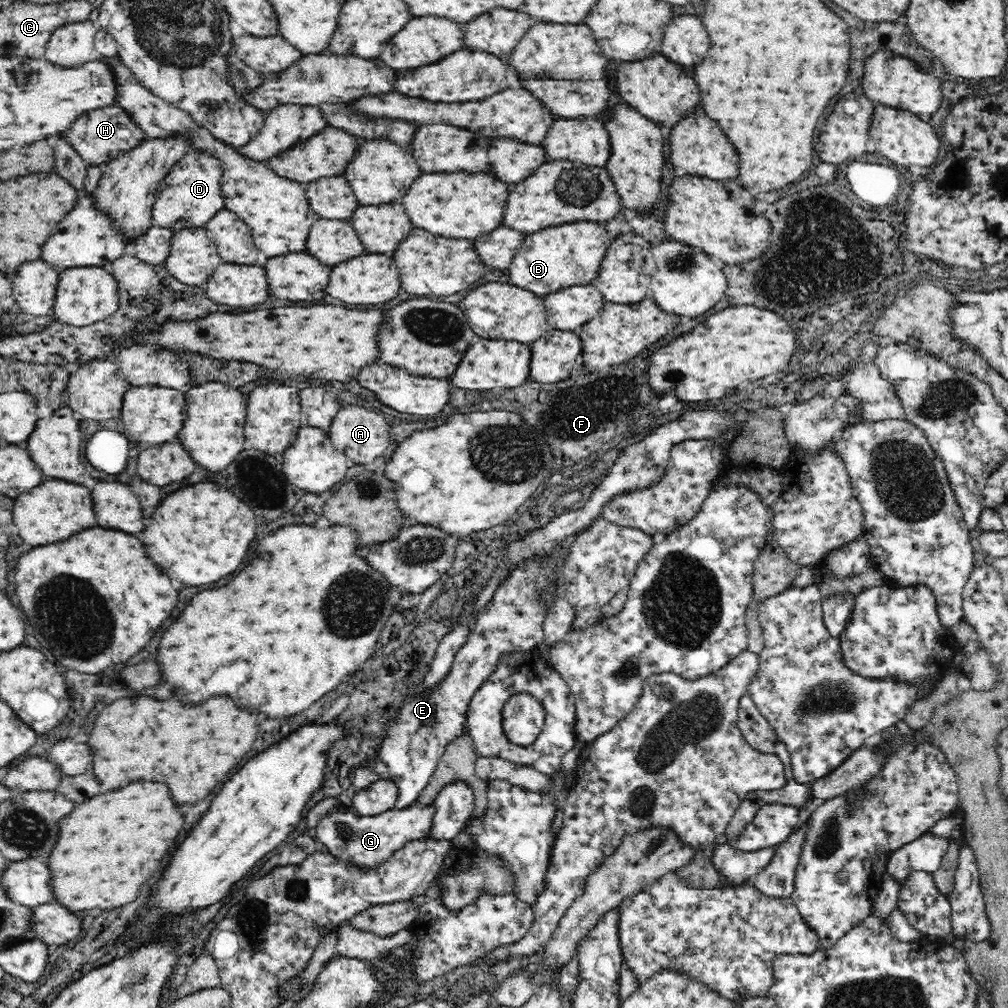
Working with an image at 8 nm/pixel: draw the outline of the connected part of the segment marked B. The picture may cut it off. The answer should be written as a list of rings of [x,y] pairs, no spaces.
[[[589,219],[558,223],[525,233],[505,270],[507,281],[541,296],[578,284],[590,284],[612,238],[604,222]]]

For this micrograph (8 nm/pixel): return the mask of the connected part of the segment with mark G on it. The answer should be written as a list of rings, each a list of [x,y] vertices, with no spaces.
[[[435,801],[414,804],[406,810],[394,808],[374,816],[354,815],[354,812],[332,808],[323,814],[313,828],[313,835],[320,848],[358,865],[375,865],[384,862],[389,856],[407,842],[427,839],[432,836],[434,818],[438,812]]]

